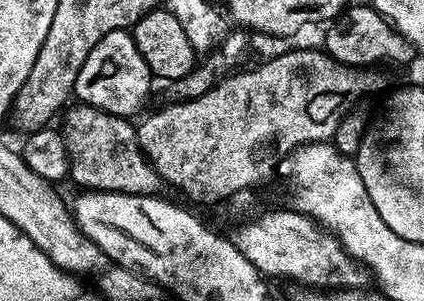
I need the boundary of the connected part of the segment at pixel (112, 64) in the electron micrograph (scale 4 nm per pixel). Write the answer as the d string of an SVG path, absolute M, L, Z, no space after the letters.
M113 30L88 52L88 60L84 60L84 68L76 76L73 97L83 106L100 108L109 114L129 119L146 102L150 94L152 75L148 64L144 64L144 56L140 56L140 48L136 48L134 35L130 30Z

